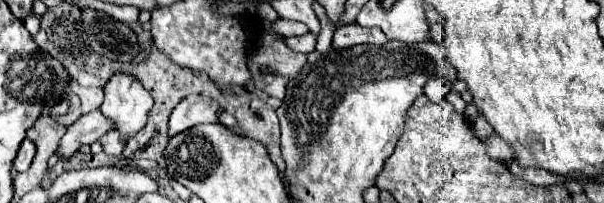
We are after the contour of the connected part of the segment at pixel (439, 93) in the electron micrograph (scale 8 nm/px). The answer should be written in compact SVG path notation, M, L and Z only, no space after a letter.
M434 78L428 80L424 86L424 94L432 100L432 102L442 102L446 100L446 94L450 92L450 82L442 80L442 78Z

